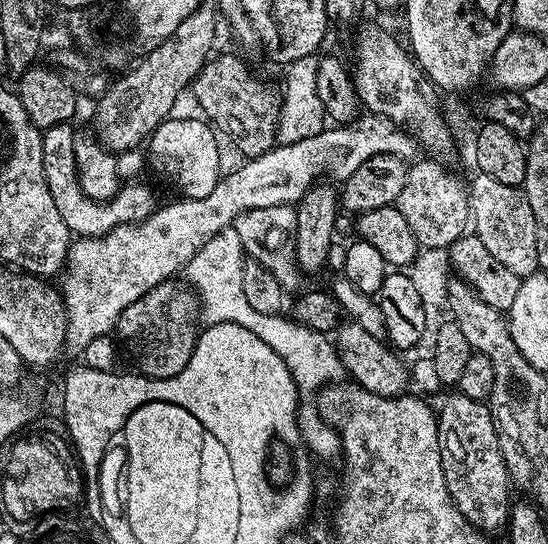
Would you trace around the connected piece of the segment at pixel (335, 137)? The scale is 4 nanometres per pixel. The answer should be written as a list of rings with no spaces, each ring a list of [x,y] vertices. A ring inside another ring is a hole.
[[[371,114],[361,115],[347,126],[328,126],[324,131],[314,137],[304,138],[293,144],[273,146],[269,152],[261,156],[253,156],[243,161],[241,168],[236,168],[232,173],[225,175],[214,186],[206,198],[176,198],[173,204],[161,203],[156,211],[148,215],[145,220],[135,224],[123,224],[110,230],[105,236],[81,236],[71,241],[68,249],[68,262],[62,269],[64,286],[62,295],[65,304],[65,314],[68,319],[68,329],[65,332],[67,347],[82,350],[94,338],[111,333],[115,329],[118,318],[130,302],[138,302],[142,294],[154,290],[154,286],[173,279],[177,274],[183,273],[188,267],[190,258],[214,238],[223,228],[231,228],[236,219],[251,208],[265,208],[279,204],[295,205],[310,190],[313,184],[320,181],[343,182],[366,162],[366,158],[374,158],[378,154],[390,154],[401,158],[415,157],[418,144],[409,133],[401,130],[394,122],[385,116]]]

